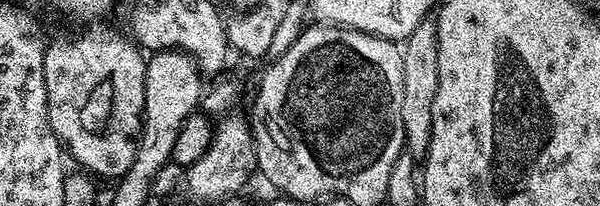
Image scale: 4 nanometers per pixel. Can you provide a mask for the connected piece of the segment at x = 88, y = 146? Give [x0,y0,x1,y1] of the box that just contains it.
[43,30,147,180]

